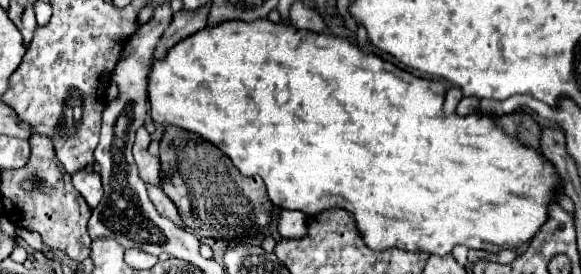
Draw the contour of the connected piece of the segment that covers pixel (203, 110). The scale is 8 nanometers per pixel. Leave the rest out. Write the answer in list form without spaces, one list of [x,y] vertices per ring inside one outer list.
[[[258,18],[252,22],[226,20],[214,26],[206,26],[174,44],[164,58],[152,64],[148,76],[148,100],[154,124],[178,126],[188,132],[196,132],[208,142],[216,144],[244,176],[258,174],[264,180],[266,188],[270,190],[270,200],[278,208],[302,210],[308,216],[316,216],[322,210],[340,206],[356,216],[364,242],[376,250],[398,246],[404,250],[422,250],[442,256],[448,254],[456,244],[464,244],[466,248],[484,248],[486,244],[496,244],[500,248],[518,248],[526,240],[534,238],[548,218],[546,210],[548,204],[554,202],[554,188],[560,182],[560,176],[554,166],[550,162],[544,162],[542,156],[538,156],[532,148],[522,146],[518,140],[512,140],[512,136],[504,136],[490,116],[470,114],[462,118],[458,114],[444,114],[444,94],[446,86],[442,80],[416,78],[380,56],[362,52],[346,38],[332,34],[314,34],[282,22],[274,24],[268,18]]]

